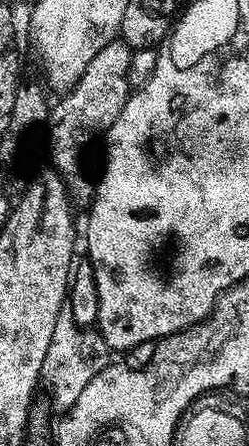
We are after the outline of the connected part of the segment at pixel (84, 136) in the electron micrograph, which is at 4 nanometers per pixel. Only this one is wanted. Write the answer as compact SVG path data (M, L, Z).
M115 39L109 41L100 51L96 51L92 63L80 75L78 82L63 92L58 102L52 105L50 127L50 161L53 172L62 177L71 198L78 199L91 192L91 182L82 178L82 169L78 166L78 156L82 149L94 145L105 138L107 131L116 123L120 111L124 111L124 103L131 95L128 67L132 63L132 50L125 41Z

